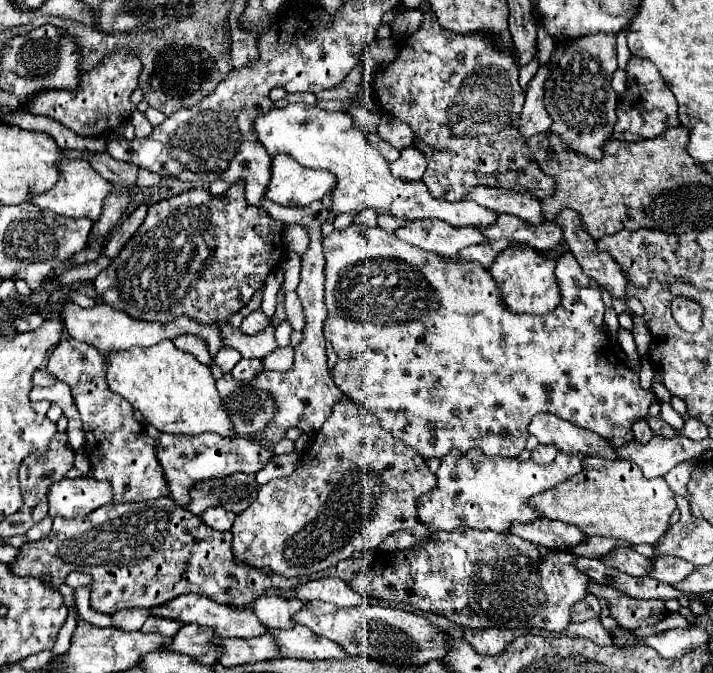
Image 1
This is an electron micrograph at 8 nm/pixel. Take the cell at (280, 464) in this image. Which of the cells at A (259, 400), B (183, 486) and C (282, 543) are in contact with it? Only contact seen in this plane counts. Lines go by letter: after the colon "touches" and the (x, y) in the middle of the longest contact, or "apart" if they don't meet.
A: apart
B: touches (265, 465)
C: touches (285, 475)

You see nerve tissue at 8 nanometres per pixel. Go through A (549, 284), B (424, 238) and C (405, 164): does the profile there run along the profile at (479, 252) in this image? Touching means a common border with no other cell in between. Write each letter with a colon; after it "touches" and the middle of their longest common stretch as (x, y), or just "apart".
A: touches (498, 254)
B: touches (470, 245)
C: apart

